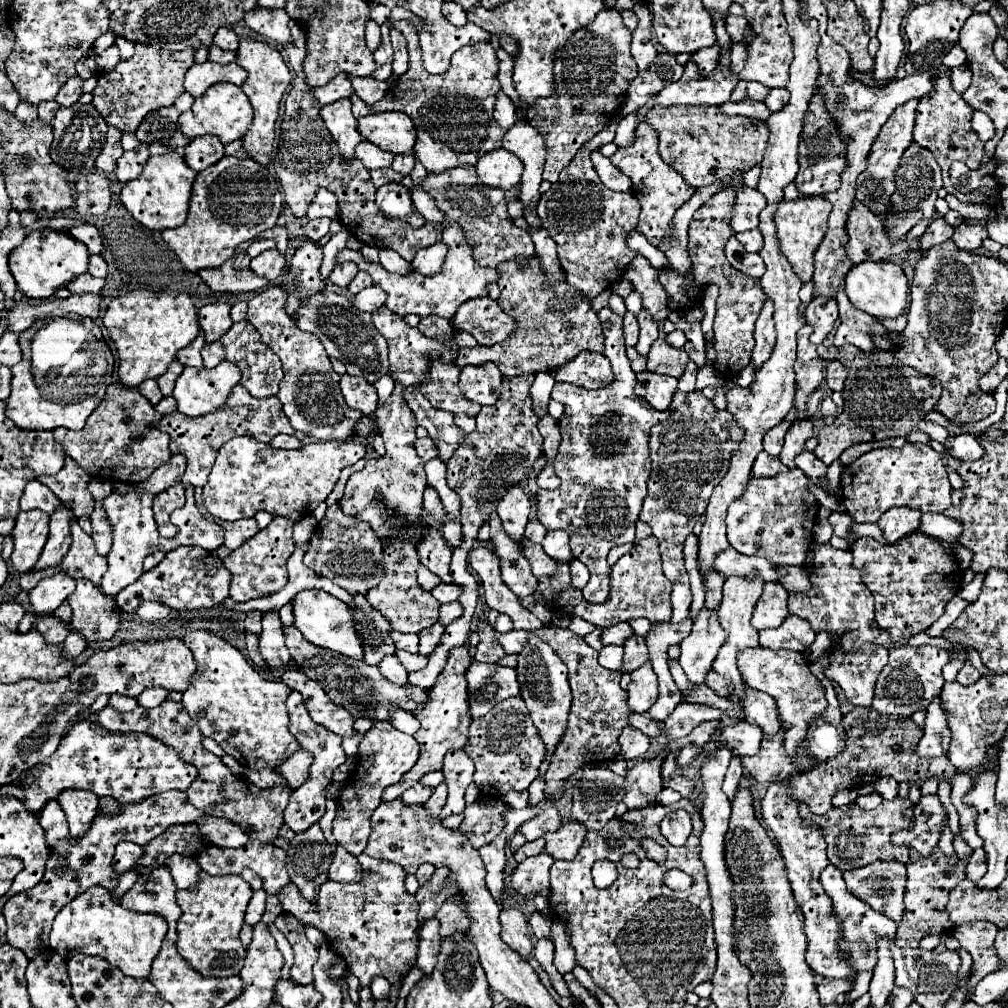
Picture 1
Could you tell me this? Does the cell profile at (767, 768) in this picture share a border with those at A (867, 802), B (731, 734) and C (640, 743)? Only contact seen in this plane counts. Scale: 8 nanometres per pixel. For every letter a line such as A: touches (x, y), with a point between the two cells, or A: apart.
A: apart
B: touches (758, 750)
C: apart

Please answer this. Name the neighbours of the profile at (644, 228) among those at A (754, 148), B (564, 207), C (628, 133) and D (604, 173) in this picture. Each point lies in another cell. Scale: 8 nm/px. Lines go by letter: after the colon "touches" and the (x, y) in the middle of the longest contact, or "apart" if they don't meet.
A: touches (662, 158)
B: touches (639, 209)
C: touches (635, 136)
D: touches (622, 173)

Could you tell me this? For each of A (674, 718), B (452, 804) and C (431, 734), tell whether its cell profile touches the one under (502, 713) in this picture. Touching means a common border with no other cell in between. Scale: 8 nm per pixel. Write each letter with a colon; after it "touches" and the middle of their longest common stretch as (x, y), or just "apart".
A: apart
B: touches (472, 761)
C: touches (467, 734)

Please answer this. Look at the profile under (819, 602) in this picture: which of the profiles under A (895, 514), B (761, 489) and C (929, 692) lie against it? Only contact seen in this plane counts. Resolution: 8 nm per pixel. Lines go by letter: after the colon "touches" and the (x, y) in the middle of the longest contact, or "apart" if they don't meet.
A: apart
B: touches (806, 552)
C: touches (877, 678)

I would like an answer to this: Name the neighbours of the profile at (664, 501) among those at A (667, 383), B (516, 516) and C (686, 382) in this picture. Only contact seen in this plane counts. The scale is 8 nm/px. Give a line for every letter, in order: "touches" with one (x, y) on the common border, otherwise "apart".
A: touches (671, 399)
B: apart
C: touches (686, 392)

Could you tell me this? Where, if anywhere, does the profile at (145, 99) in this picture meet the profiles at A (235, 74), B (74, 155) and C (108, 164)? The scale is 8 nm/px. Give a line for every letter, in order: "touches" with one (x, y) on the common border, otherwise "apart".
A: touches (184, 76)
B: touches (100, 113)
C: touches (115, 126)

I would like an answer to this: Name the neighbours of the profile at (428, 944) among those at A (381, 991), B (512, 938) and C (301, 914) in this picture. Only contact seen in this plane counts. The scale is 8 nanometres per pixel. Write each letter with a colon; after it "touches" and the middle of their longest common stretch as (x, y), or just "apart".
A: apart
B: apart
C: touches (417, 945)

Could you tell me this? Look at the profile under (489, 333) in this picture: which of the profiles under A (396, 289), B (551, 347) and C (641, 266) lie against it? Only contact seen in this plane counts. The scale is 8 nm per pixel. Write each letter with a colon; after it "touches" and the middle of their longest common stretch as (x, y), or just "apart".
A: touches (467, 301)
B: touches (510, 332)
C: apart

